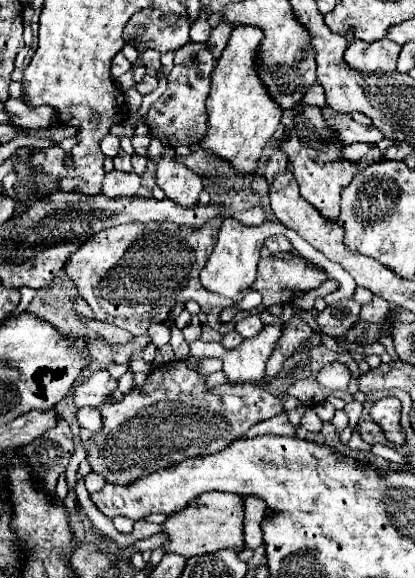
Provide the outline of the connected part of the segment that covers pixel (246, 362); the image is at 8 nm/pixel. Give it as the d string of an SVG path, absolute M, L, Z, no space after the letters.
M282 322L266 324L256 336L246 338L234 350L226 350L218 342L202 342L199 339L190 344L190 354L198 358L207 356L221 359L228 380L260 380L264 378L266 362L272 356L282 330Z

